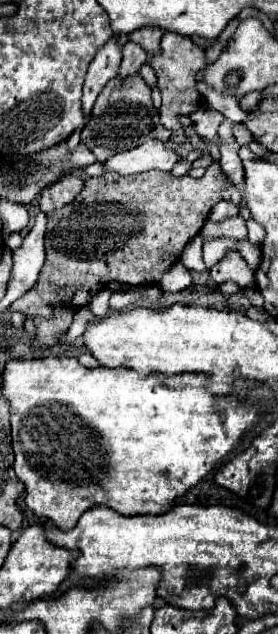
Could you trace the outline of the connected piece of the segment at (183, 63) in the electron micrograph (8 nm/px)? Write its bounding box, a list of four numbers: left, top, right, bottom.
[150,34,206,144]

